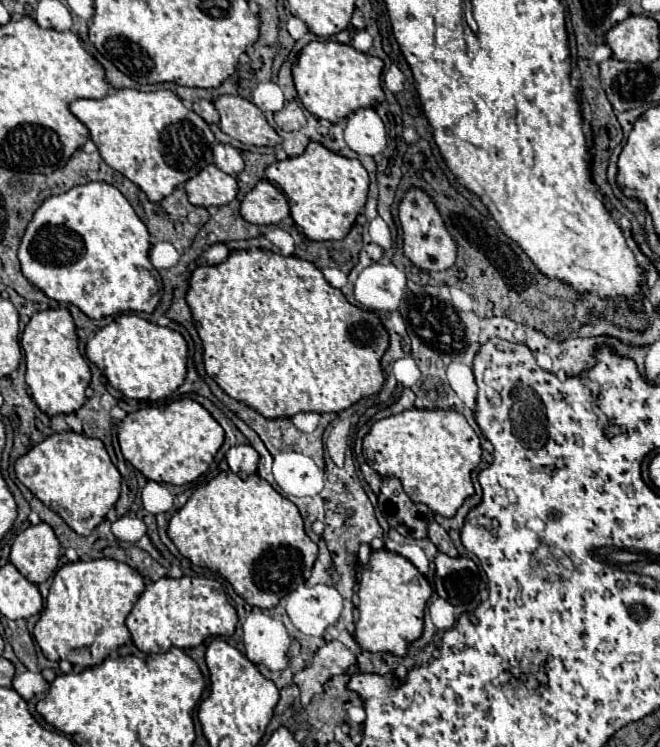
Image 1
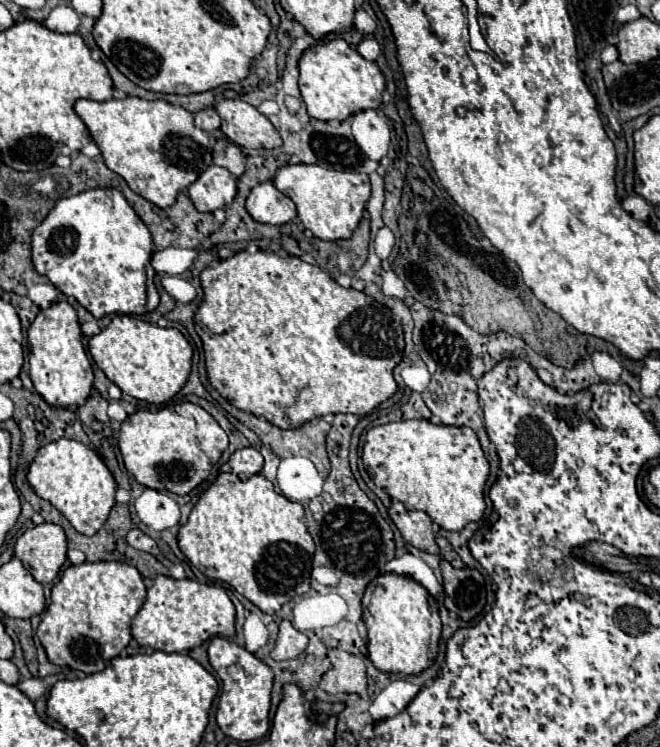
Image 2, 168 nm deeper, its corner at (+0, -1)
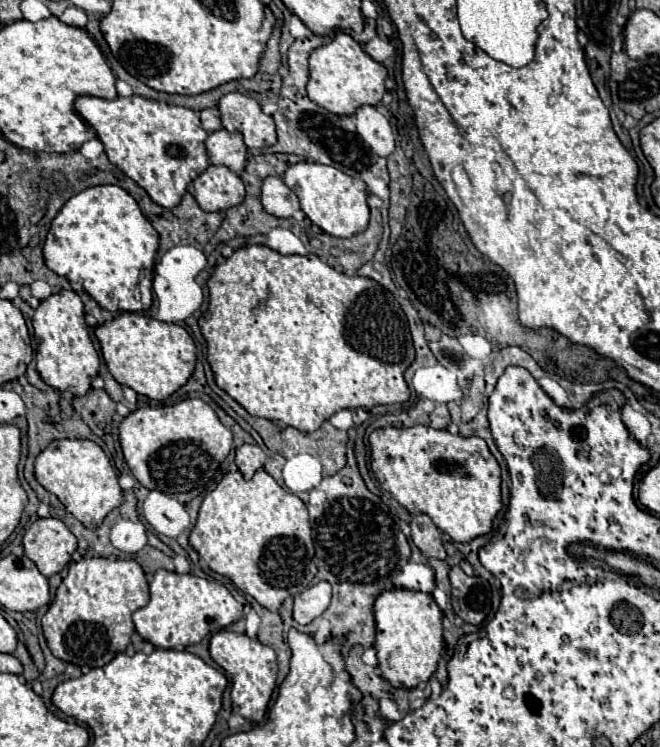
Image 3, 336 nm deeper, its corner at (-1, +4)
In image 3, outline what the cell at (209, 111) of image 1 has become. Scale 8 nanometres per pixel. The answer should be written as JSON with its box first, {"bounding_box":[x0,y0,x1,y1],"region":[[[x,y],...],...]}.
{"bounding_box":[198,107,222,133],"region":[[[212,107],[212,109],[204,109],[204,111],[200,111],[198,115],[200,115],[200,121],[202,121],[202,127],[204,127],[208,133],[222,129],[220,113],[218,113],[216,107]]]}

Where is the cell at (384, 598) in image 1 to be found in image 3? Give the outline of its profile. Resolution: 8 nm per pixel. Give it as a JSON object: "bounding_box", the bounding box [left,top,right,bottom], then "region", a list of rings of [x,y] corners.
{"bounding_box":[374,589,442,689],"region":[[[392,589],[378,595],[374,603],[376,611],[376,655],[382,677],[392,687],[414,689],[426,683],[440,661],[442,655],[442,611],[434,599],[426,593],[414,593],[406,589]]]}

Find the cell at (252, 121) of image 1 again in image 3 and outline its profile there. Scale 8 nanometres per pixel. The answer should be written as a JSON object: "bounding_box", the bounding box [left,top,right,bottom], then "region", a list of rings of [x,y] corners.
{"bounding_box":[218,93,276,149],"region":[[[228,93],[218,103],[220,119],[226,131],[240,131],[246,147],[262,149],[276,143],[274,119],[266,115],[258,101],[242,93]]]}

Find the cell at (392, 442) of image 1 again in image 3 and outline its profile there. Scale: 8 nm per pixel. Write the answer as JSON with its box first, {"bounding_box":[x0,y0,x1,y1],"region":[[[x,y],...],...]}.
{"bounding_box":[370,425,502,543],"region":[[[414,425],[408,429],[384,427],[370,435],[372,447],[372,471],[380,481],[382,489],[388,491],[410,515],[428,515],[434,525],[450,535],[456,543],[470,543],[476,537],[488,535],[496,515],[502,511],[502,493],[500,493],[500,465],[490,453],[488,445],[480,437],[462,437],[452,435],[450,431],[440,431],[432,427]]]}

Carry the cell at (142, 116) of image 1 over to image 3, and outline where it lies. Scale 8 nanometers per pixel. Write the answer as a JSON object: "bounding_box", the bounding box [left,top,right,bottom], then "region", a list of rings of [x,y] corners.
{"bounding_box":[74,95,208,207],"region":[[[84,95],[76,99],[74,107],[80,117],[96,129],[110,163],[134,179],[152,201],[162,207],[176,207],[186,193],[188,183],[208,167],[208,153],[204,147],[208,133],[202,129],[198,115],[186,107],[138,95],[110,101]]]}

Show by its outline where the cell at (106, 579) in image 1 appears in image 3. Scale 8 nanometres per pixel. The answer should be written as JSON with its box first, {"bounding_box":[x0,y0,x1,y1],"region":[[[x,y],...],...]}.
{"bounding_box":[42,559,148,667],"region":[[[134,559],[72,561],[48,613],[42,617],[52,655],[78,667],[104,667],[130,643],[134,633],[132,613],[144,607],[148,599],[148,581]]]}

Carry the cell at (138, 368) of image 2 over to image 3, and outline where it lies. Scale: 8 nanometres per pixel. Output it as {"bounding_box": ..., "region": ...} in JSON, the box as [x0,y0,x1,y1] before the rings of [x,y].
{"bounding_box":[96,313,196,401],"region":[[[122,313],[110,325],[96,327],[96,339],[112,377],[150,399],[162,401],[170,397],[194,373],[196,345],[182,325],[162,323],[140,313]]]}

